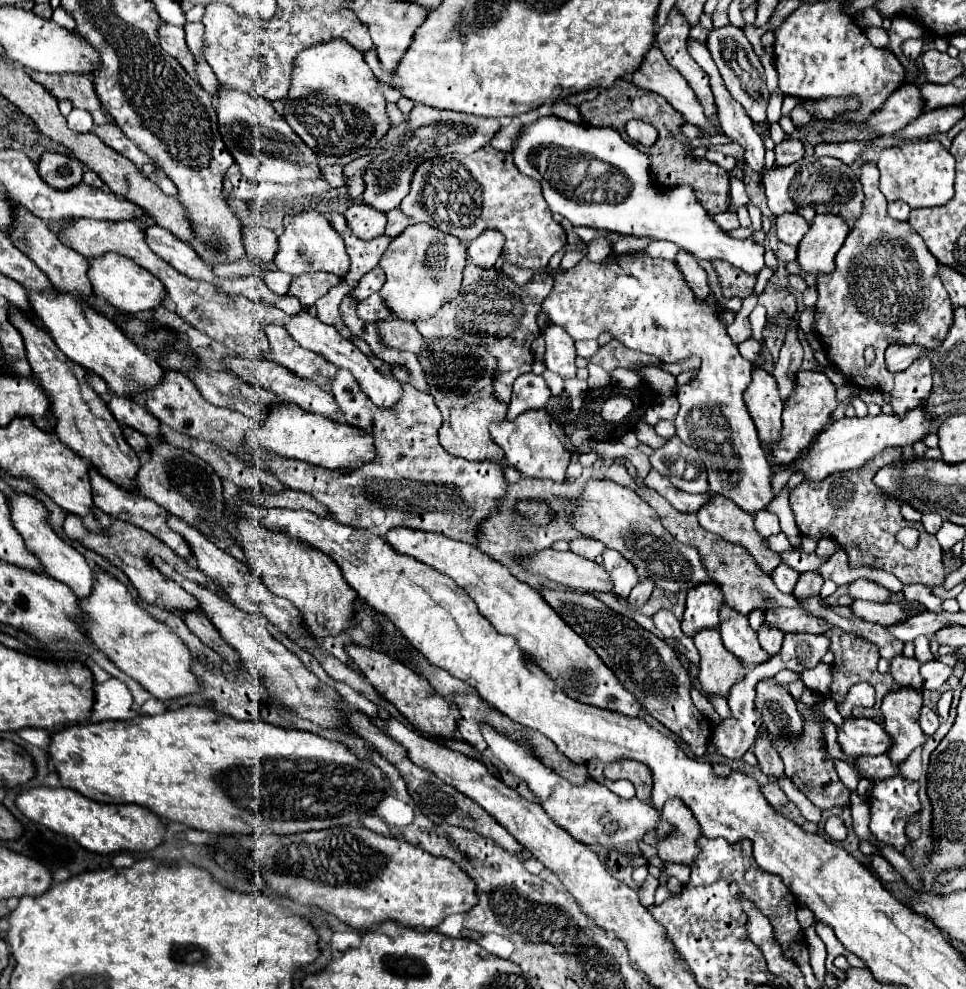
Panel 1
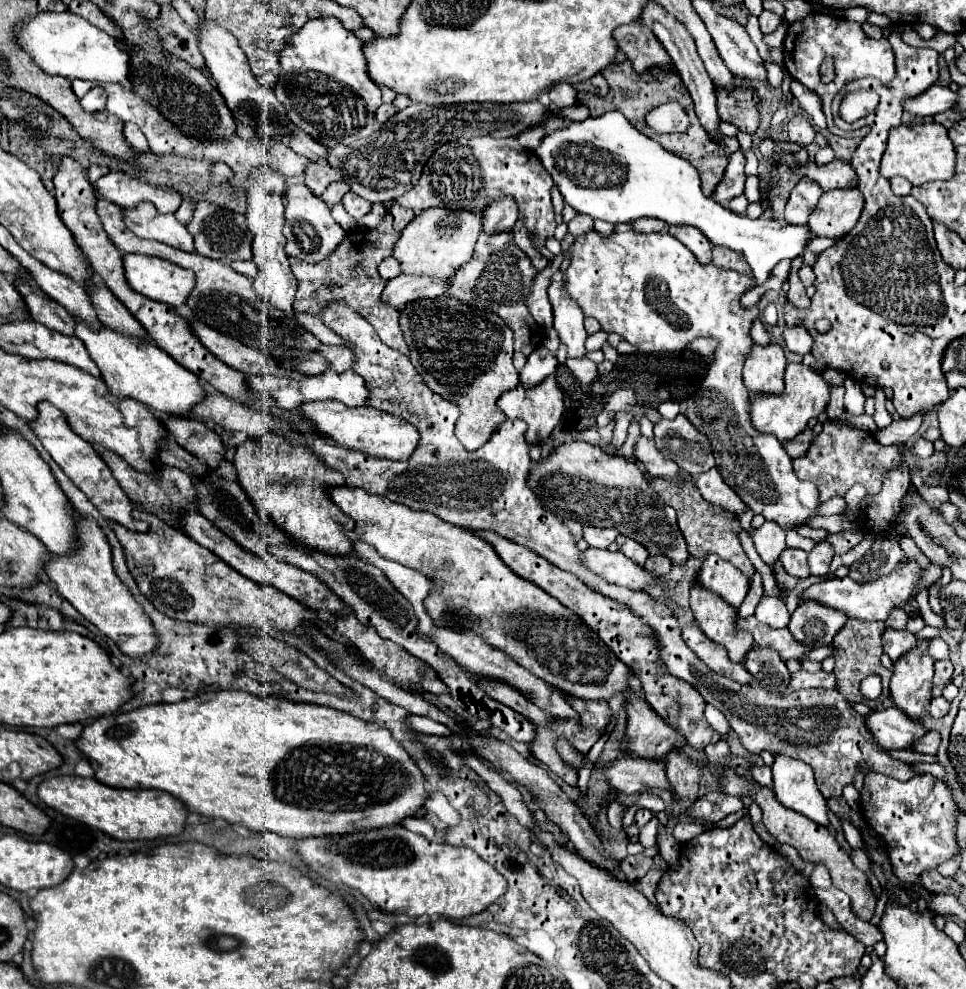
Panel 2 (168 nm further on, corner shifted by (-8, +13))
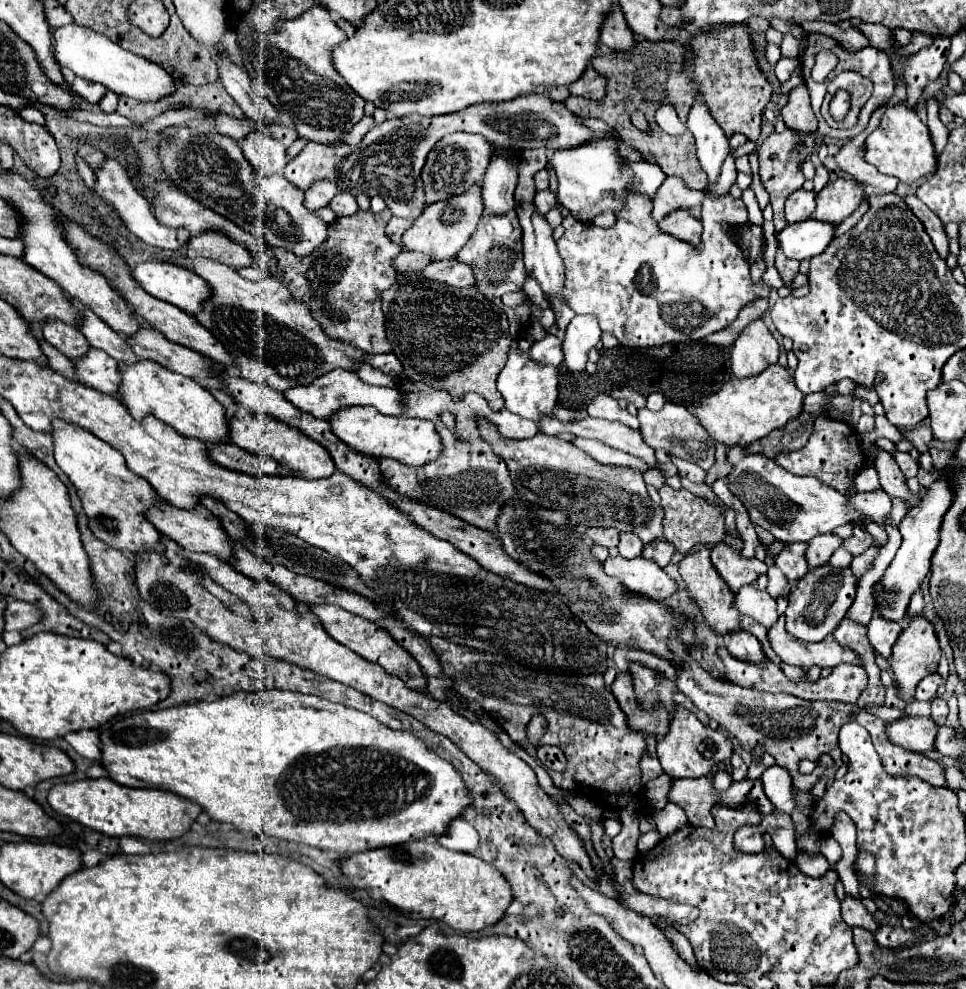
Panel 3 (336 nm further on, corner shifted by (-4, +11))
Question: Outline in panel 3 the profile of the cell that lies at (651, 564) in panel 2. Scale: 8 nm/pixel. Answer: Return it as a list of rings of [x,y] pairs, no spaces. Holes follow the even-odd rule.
[[[656,540],[654,544],[648,544],[642,552],[644,558],[654,560],[660,568],[664,568],[670,562],[672,554],[674,554],[674,546],[670,546],[670,542],[666,542],[666,540]]]

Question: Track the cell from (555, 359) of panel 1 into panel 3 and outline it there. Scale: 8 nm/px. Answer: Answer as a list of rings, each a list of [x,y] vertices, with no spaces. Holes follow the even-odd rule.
[[[524,204],[520,208],[516,208],[516,214],[520,218],[520,226],[524,230],[522,236],[522,246],[524,246],[524,264],[530,276],[534,276],[538,280],[538,284],[542,286],[542,292],[550,304],[550,308],[556,314],[556,326],[560,330],[566,330],[570,324],[570,318],[574,318],[572,308],[566,304],[566,300],[562,298],[562,290],[564,290],[564,268],[562,268],[562,258],[558,254],[556,242],[552,240],[552,228],[548,226],[546,218],[538,216],[534,210],[534,204]]]

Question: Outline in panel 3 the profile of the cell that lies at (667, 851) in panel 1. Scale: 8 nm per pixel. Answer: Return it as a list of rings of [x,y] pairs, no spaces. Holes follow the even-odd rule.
[[[678,708],[666,738],[658,742],[656,752],[658,752],[658,758],[660,758],[660,764],[662,764],[664,772],[670,778],[700,778],[700,776],[706,776],[720,762],[728,762],[730,760],[732,742],[722,732],[704,726],[686,708]]]

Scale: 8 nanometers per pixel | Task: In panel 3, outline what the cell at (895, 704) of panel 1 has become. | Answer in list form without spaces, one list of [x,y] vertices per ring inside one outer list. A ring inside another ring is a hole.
[[[922,616],[910,618],[902,636],[896,640],[896,644],[892,648],[892,656],[890,656],[890,668],[894,672],[894,684],[898,688],[898,698],[904,702],[914,700],[918,682],[922,678],[930,676],[930,672],[936,672],[938,662],[940,662],[940,646],[938,646],[932,624],[928,620],[924,620]]]

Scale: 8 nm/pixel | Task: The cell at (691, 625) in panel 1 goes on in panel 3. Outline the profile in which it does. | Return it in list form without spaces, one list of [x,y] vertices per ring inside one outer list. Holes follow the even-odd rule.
[[[716,544],[712,548],[712,564],[716,572],[726,580],[730,590],[736,594],[742,586],[754,584],[758,574],[764,574],[768,566],[760,560],[746,560],[740,556],[740,552],[734,552],[726,544]]]

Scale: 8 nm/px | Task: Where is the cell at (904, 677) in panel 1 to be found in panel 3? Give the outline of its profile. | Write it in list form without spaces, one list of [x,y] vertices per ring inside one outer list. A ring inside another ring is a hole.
[[[874,616],[868,624],[868,640],[874,646],[874,650],[886,660],[892,656],[892,646],[900,634],[902,626],[898,622],[890,624],[890,620],[878,620],[878,616]]]

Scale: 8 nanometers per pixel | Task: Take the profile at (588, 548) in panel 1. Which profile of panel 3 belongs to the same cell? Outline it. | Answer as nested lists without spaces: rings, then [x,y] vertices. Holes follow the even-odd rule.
[[[588,528],[586,530],[586,536],[594,544],[600,544],[600,546],[606,546],[606,548],[618,546],[618,534],[620,532],[616,528]]]

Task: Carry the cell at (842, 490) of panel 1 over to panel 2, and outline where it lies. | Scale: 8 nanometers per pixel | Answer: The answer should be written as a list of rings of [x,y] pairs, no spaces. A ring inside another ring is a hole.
[[[826,420],[822,432],[812,440],[808,452],[800,458],[794,458],[794,472],[800,480],[810,480],[820,490],[820,500],[826,502],[832,496],[844,496],[850,486],[860,482],[866,486],[868,494],[880,492],[882,478],[886,472],[898,462],[900,444],[894,446],[882,446],[874,440],[874,436],[868,430],[858,430],[852,426],[846,426],[838,420]]]

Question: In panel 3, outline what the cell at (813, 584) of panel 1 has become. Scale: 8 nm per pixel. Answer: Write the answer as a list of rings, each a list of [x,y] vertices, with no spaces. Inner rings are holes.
[[[822,534],[822,536],[816,536],[814,540],[810,540],[808,550],[806,550],[808,566],[812,570],[824,566],[830,560],[830,556],[834,554],[834,550],[840,548],[840,544],[842,544],[842,540],[836,534]]]

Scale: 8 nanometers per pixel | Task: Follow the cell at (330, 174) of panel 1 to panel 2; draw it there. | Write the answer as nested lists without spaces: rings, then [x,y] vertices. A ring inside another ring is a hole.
[[[294,128],[294,134],[290,134],[290,148],[296,154],[306,156],[308,160],[318,160],[326,154],[326,148],[322,148],[322,144],[314,142],[304,130],[298,130],[298,128]]]

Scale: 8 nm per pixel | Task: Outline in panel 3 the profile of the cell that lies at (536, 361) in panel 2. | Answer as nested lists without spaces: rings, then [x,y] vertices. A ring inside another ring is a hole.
[[[546,336],[540,342],[534,342],[528,350],[528,356],[536,362],[536,364],[544,364],[544,366],[560,366],[562,362],[562,342],[556,336]]]

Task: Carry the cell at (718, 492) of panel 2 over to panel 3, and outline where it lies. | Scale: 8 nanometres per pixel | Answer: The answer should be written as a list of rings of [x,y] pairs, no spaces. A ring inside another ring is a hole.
[[[672,458],[672,462],[676,464],[680,476],[684,476],[684,478],[696,482],[696,484],[706,482],[706,472],[698,464],[692,464],[692,462],[686,462],[686,460],[680,460],[680,458]]]

